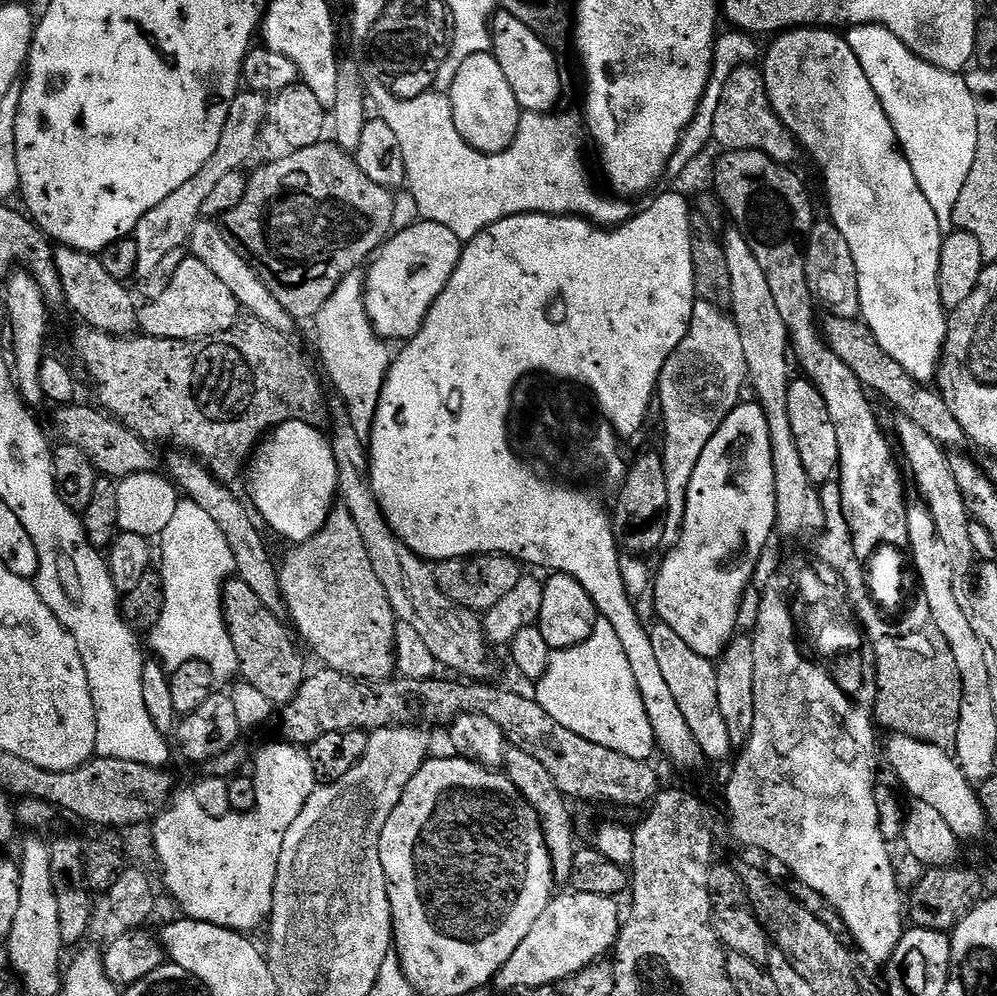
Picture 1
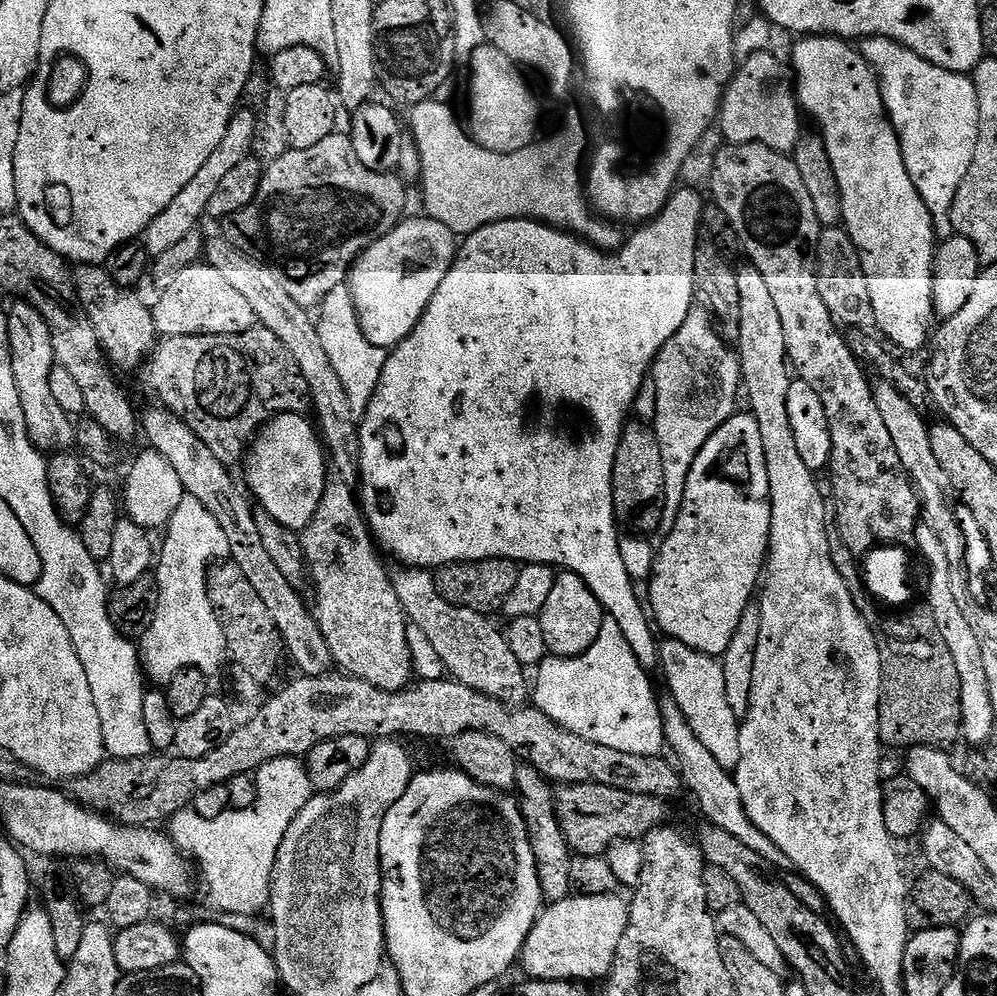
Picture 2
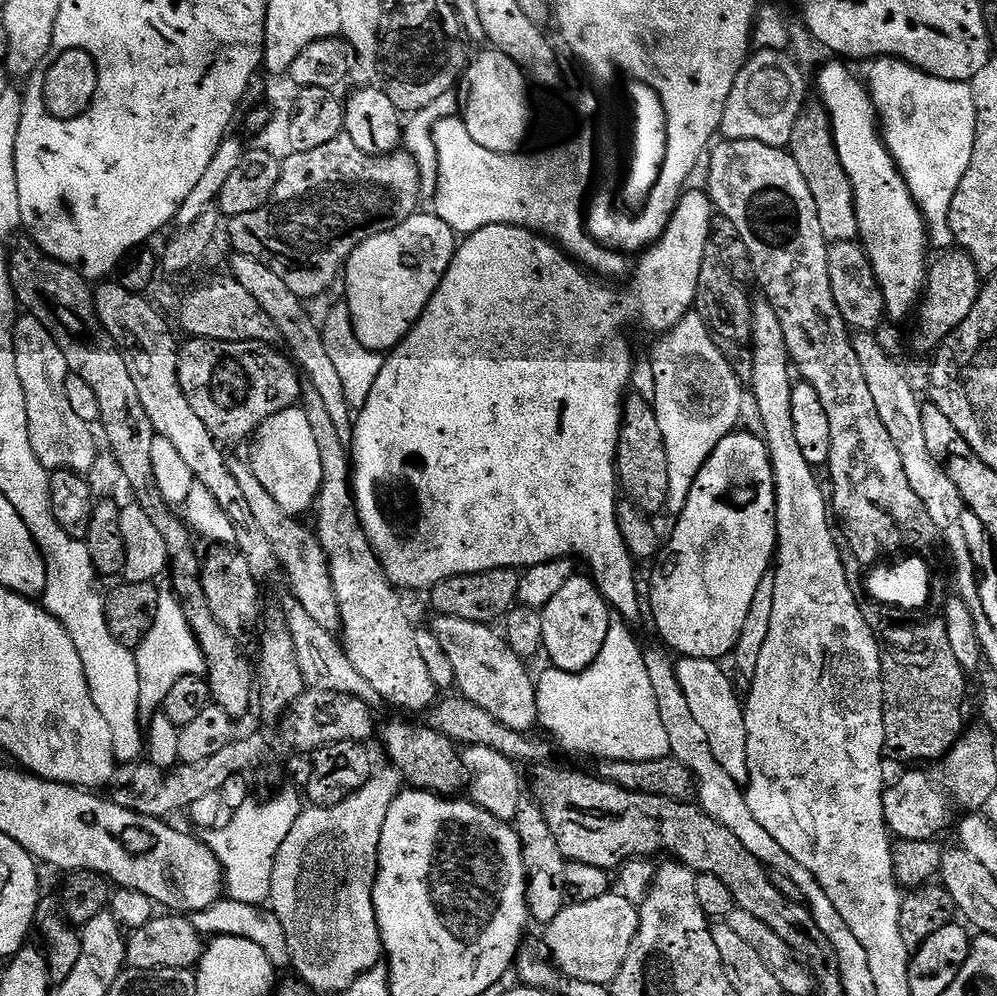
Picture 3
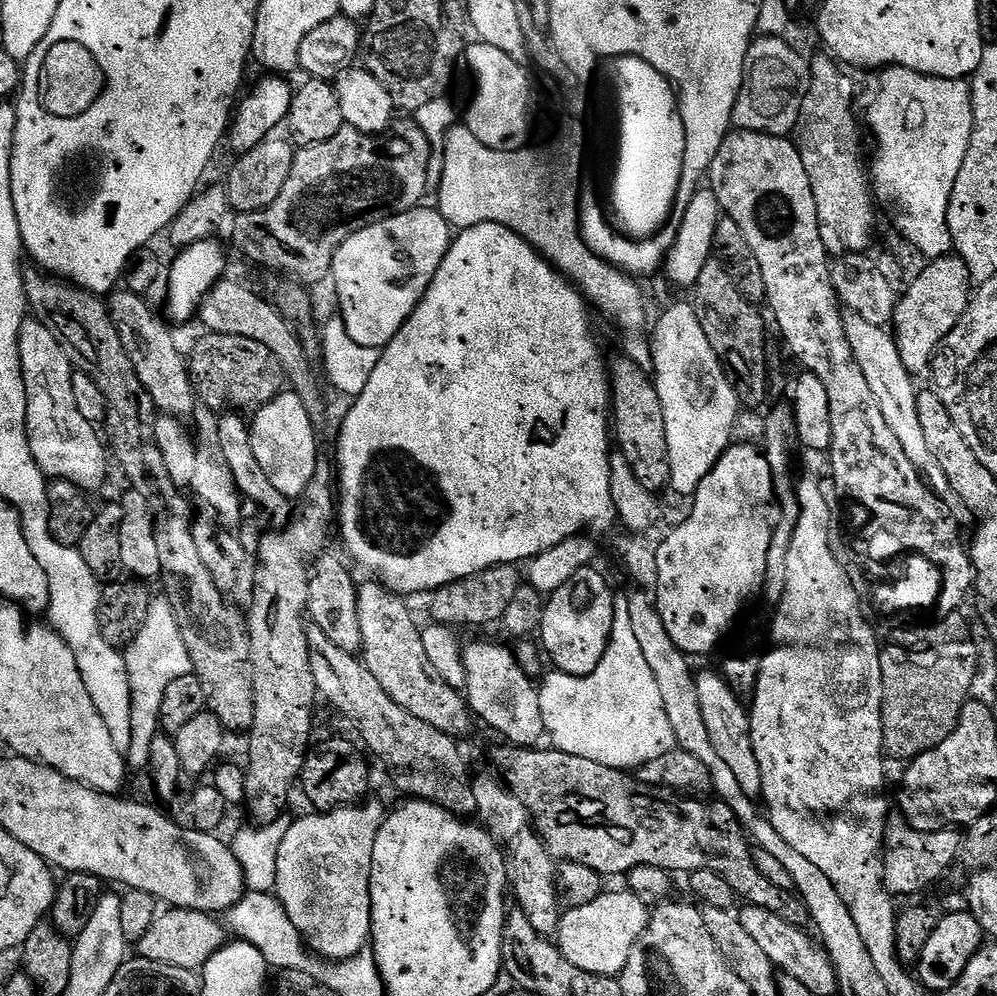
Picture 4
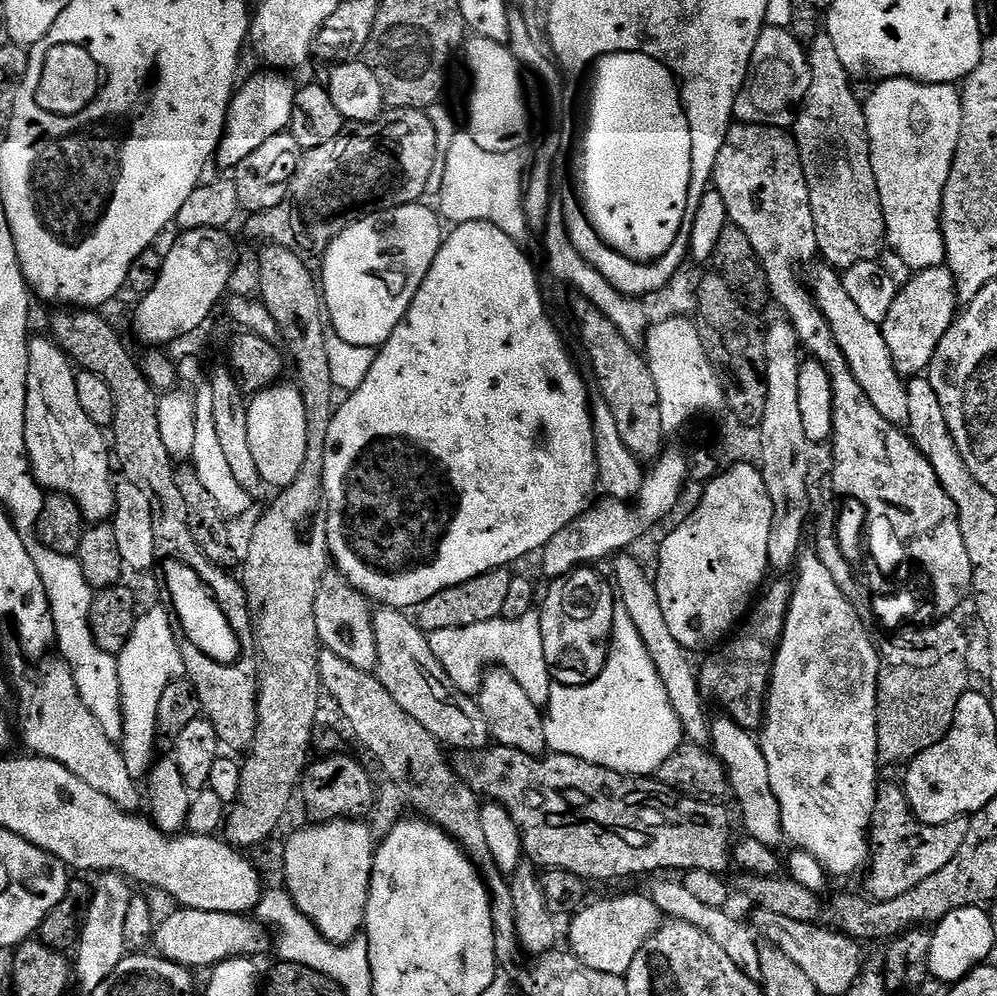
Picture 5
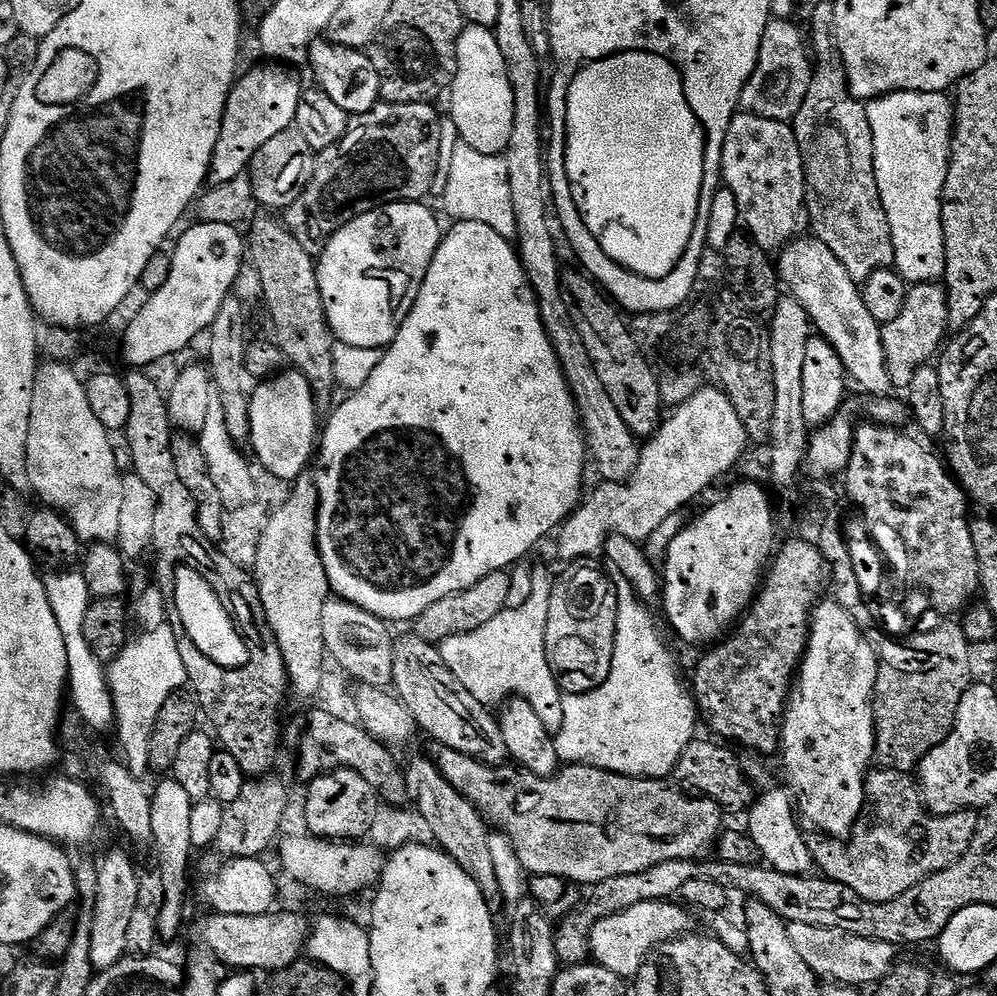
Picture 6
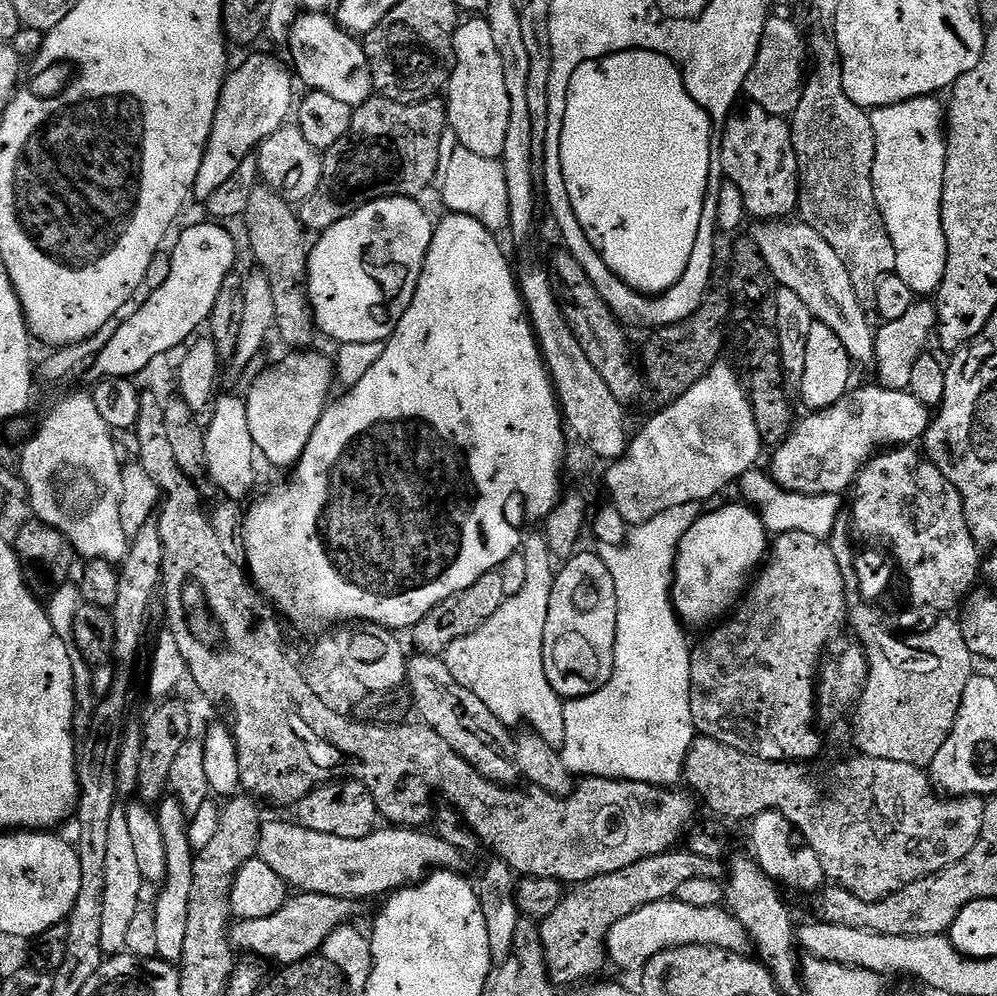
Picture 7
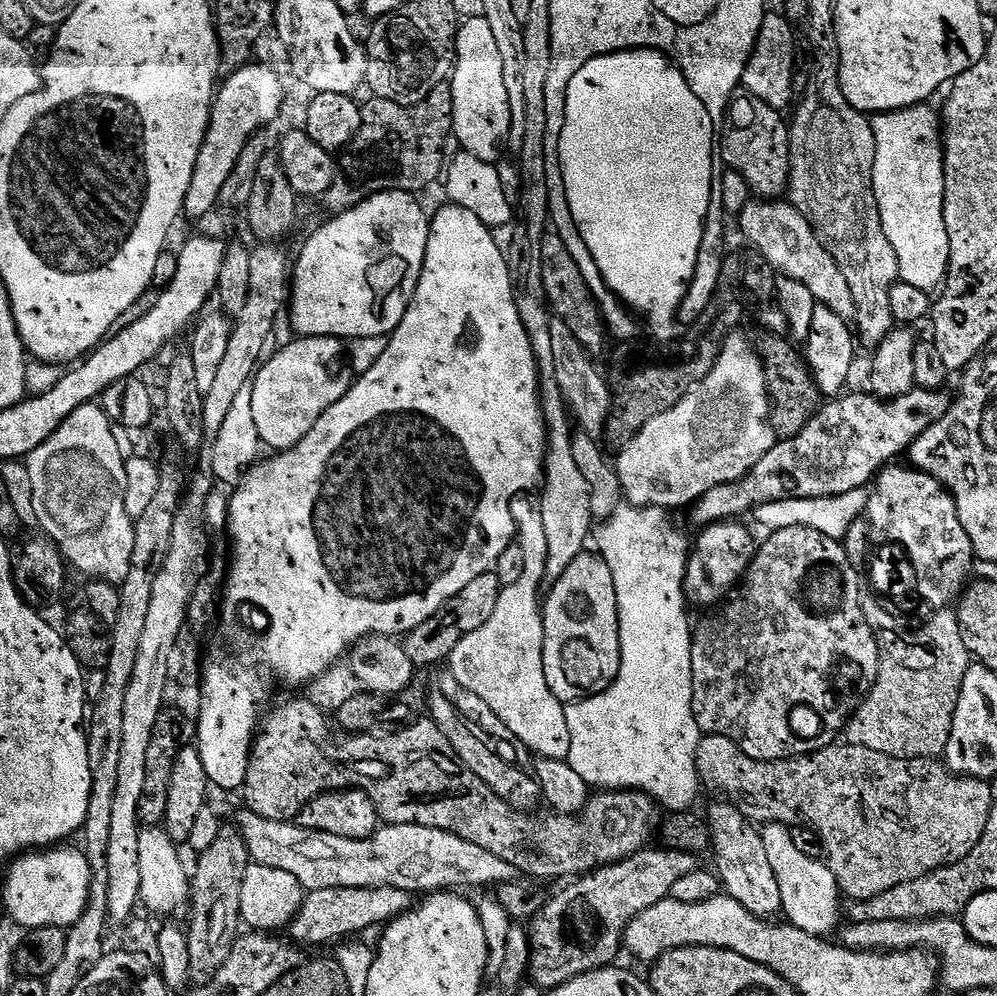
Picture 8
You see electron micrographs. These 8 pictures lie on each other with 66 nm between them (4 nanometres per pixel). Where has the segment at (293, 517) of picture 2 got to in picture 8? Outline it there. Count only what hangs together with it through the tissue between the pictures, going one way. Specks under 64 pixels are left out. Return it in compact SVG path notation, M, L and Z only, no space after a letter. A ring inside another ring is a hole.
M334 336L292 338L285 348L270 356L257 367L250 384L254 426L258 426L261 445L283 450L302 442L322 414L350 391L354 369L345 341Z

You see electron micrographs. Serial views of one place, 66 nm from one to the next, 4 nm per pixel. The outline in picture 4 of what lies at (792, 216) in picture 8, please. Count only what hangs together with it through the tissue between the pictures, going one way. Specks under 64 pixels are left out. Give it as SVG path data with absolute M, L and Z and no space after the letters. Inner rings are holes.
M850 311L844 312L844 329L846 330L846 342L850 342L850 350L854 350L854 362L862 370L866 383L874 393L874 399L878 407L882 409L882 418L886 418L886 426L902 442L906 449L915 449L914 446L923 445L922 425L918 418L918 387L912 381L913 373L902 366L902 358L898 358L898 346L891 331L870 326L858 314Z

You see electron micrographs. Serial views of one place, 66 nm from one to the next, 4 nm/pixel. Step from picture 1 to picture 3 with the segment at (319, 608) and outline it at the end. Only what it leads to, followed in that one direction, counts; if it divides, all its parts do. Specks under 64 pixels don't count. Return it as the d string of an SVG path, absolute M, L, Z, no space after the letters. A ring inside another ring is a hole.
M305 383L303 385L299 403L302 405L306 419L310 421L310 430L314 434L314 442L318 442L318 458L322 458L322 486L320 492L316 496L315 512L316 512L316 525L314 525L314 531L317 536L317 540L320 546L324 550L328 558L328 569L331 570L331 578L334 582L335 596L338 598L341 631L340 636L344 646L344 652L347 654L347 658L351 665L357 670L358 674L361 674L362 678L366 678L366 682L370 682L371 688L376 692L377 697L382 701L386 700L388 703L402 709L410 710L412 712L420 712L422 710L427 711L431 709L438 698L438 689L430 676L430 672L426 667L426 662L422 659L422 654L419 653L416 628L414 624L410 624L410 618L406 612L406 608L400 598L401 593L397 590L396 586L388 579L388 576L384 572L384 568L380 564L380 560L373 554L372 547L369 545L368 536L363 532L363 528L360 525L360 520L357 518L356 500L352 497L352 465L350 463L350 448L338 438L338 430L334 427L334 422L330 419L330 414L326 411L325 404L322 403L322 397L318 395L318 390L314 390L314 386L310 386Z

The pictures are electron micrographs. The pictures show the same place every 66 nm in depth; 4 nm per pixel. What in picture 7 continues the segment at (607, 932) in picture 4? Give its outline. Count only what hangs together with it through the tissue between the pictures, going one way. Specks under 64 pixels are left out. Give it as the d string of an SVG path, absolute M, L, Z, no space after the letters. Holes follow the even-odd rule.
M675 898L659 900L634 910L634 914L622 918L612 927L608 935L608 959L613 965L632 972L635 968L636 971L643 970L655 956L666 950L695 944L744 954L749 951L750 937L744 924L727 907L686 906L686 902Z

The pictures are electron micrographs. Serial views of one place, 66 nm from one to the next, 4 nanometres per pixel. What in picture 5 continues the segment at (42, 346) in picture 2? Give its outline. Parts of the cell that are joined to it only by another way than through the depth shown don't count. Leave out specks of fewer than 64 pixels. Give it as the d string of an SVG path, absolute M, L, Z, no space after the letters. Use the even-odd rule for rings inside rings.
M44 334L29 339L26 394L28 460L41 488L74 498L89 525L103 524L111 521L116 511L116 489L112 480L114 456L110 451L109 437L97 424L90 422L86 410L82 410L76 373L73 361L55 339Z

